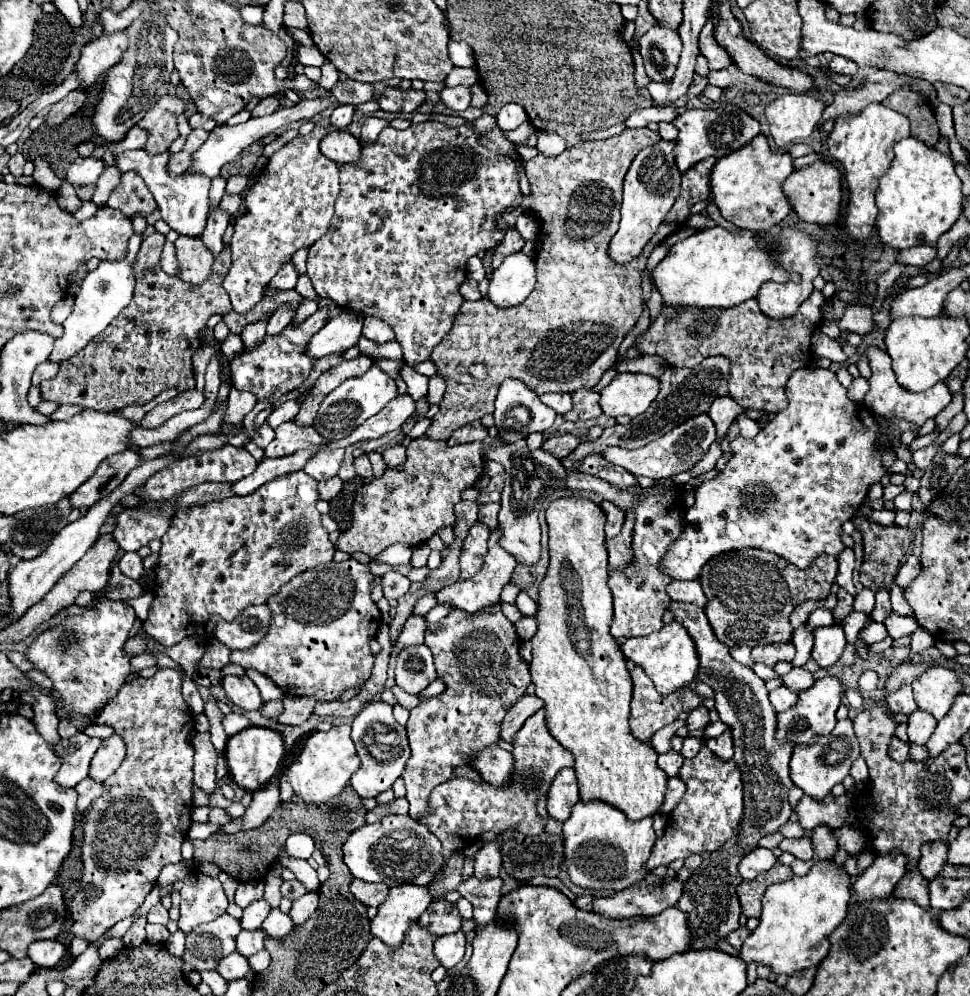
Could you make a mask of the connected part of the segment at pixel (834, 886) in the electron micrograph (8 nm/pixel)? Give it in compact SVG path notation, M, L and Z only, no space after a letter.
M819 860L805 876L771 884L763 894L763 912L757 930L741 946L745 962L769 964L775 974L791 976L795 970L819 966L829 954L829 934L845 920L851 898L851 876L835 860Z

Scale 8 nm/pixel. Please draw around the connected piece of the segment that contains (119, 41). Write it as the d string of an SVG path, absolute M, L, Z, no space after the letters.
M125 32L105 34L105 36L99 36L97 40L91 40L87 46L83 46L81 58L75 66L83 88L91 86L99 78L99 74L119 64L119 60L123 58L123 52L127 52Z

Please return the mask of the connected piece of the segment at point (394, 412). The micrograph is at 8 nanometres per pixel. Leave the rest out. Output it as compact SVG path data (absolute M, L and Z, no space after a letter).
M401 394L395 400L391 400L387 404L387 408L383 408L383 412L371 416L371 420L363 422L359 428L353 430L351 436L337 440L335 446L351 446L355 442L361 440L371 440L371 438L381 438L387 432L393 432L397 428L401 428L401 424L411 418L415 414L415 400L409 394Z

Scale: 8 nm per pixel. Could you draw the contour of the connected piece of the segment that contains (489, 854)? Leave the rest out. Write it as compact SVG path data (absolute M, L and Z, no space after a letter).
M515 828L501 832L501 834L497 834L497 838L493 838L491 842L487 842L479 848L479 852L475 854L475 876L477 878L499 876L499 870L503 868L503 856L501 856L503 840L507 840L507 836L511 836L515 832L517 832Z

